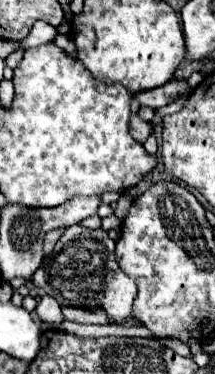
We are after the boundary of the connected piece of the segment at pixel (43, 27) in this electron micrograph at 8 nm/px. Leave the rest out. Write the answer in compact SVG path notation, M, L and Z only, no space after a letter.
M36 21L30 35L24 37L22 41L18 41L20 47L32 47L32 45L40 45L46 41L52 41L56 37L56 27L44 23L44 21Z

